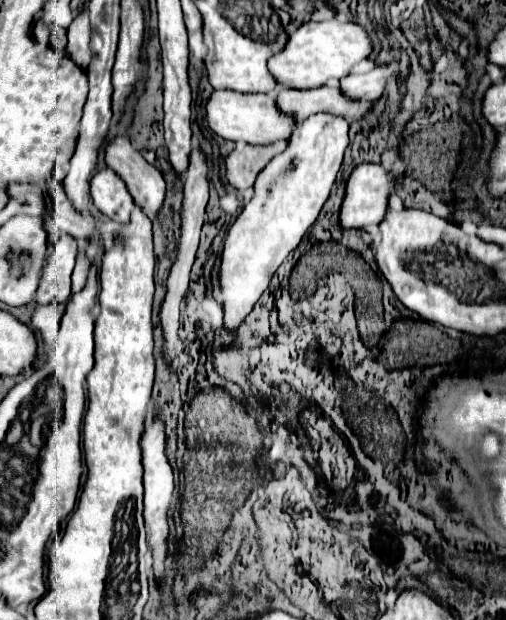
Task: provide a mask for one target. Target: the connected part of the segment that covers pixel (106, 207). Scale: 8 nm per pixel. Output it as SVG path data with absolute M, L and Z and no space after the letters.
M100 169L90 179L90 197L102 215L116 223L128 223L134 199L114 171Z

